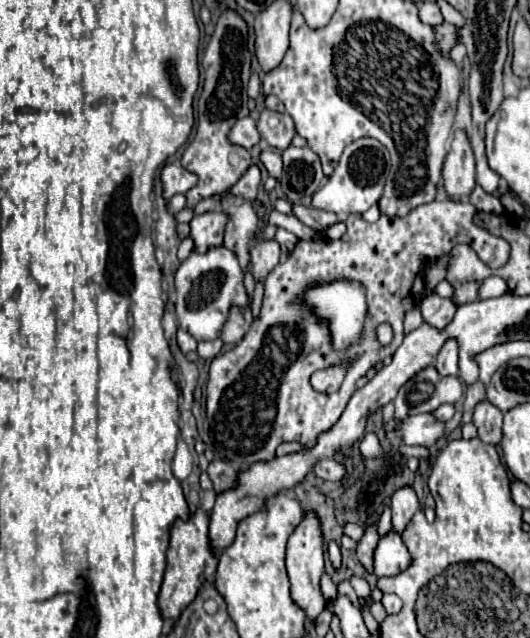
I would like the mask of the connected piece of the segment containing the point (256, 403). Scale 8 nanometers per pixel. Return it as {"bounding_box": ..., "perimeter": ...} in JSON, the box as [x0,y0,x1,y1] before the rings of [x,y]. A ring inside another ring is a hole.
{"bounding_box":[206,198,510,464],"perimeter":[[[444,198],[444,200],[434,200],[430,204],[418,206],[416,210],[412,210],[412,214],[406,214],[404,218],[396,218],[396,216],[390,218],[382,214],[380,220],[374,224],[362,220],[360,214],[350,214],[348,232],[338,240],[330,240],[330,238],[298,240],[288,260],[284,264],[278,264],[266,278],[266,292],[264,292],[260,318],[250,326],[248,334],[244,336],[240,344],[236,344],[236,348],[224,354],[218,354],[210,364],[208,386],[206,386],[206,418],[210,422],[210,438],[212,438],[214,448],[226,460],[234,464],[252,464],[252,462],[272,460],[276,446],[280,442],[300,442],[302,446],[314,446],[316,436],[320,432],[326,432],[338,422],[350,396],[356,390],[356,380],[364,376],[378,360],[384,360],[386,356],[394,354],[396,348],[400,346],[404,338],[404,326],[402,326],[404,314],[412,310],[414,306],[418,306],[420,300],[424,298],[422,292],[424,292],[424,264],[426,262],[434,262],[446,256],[452,246],[462,244],[462,242],[472,246],[478,252],[480,260],[490,264],[492,268],[500,268],[504,266],[504,262],[508,262],[508,254],[510,254],[508,242],[504,242],[504,238],[492,236],[486,230],[478,228],[472,222],[474,214],[476,214],[476,208],[470,202]],[[336,278],[360,280],[368,290],[368,316],[364,324],[362,342],[348,348],[346,352],[332,350],[328,332],[326,330],[322,332],[320,322],[314,316],[298,314],[294,308],[296,298],[294,298],[292,286],[296,284],[300,286],[300,282],[302,286],[306,282],[330,282]],[[384,322],[388,322],[394,332],[394,338],[388,346],[382,346],[376,340],[376,328]],[[340,362],[348,362],[348,372],[344,376],[340,390],[334,394],[316,392],[310,386],[312,372],[328,368],[328,366],[336,366]]]}

